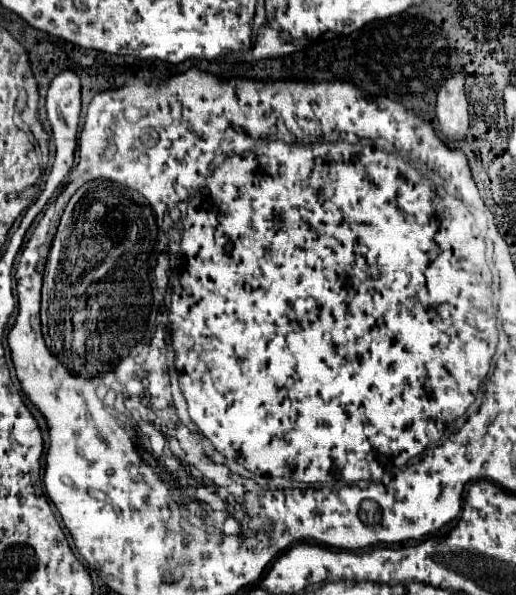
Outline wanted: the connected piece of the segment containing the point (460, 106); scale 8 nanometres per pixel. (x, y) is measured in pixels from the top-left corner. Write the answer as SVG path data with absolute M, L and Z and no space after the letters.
M455 71L445 85L439 89L437 95L437 119L441 131L447 137L459 137L467 133L469 127L469 111L467 111L467 97L465 97L465 71Z

